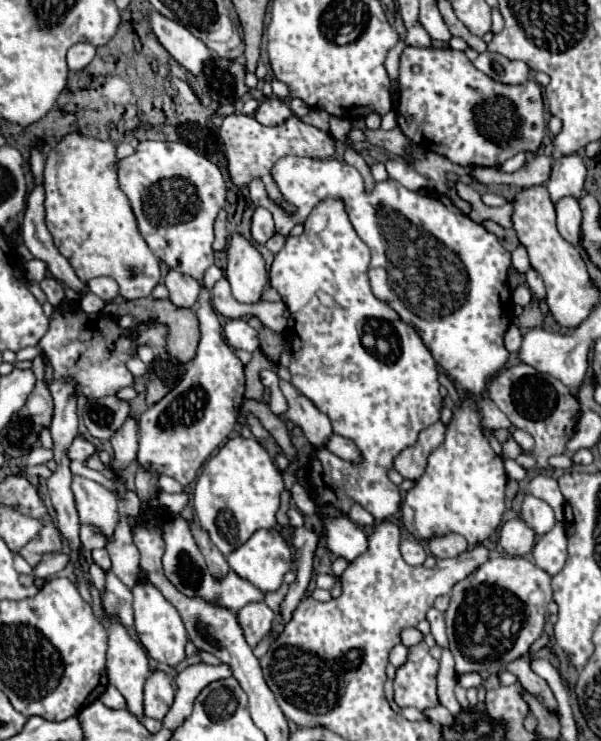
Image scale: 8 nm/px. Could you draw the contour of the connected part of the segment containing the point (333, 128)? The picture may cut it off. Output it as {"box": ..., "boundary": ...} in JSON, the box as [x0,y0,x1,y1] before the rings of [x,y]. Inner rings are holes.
{"box":[329,116,350,143],"boundary":[[[331,116],[329,121],[329,130],[335,139],[340,140],[343,143],[348,143],[347,134],[350,131],[350,128],[350,120]]]}

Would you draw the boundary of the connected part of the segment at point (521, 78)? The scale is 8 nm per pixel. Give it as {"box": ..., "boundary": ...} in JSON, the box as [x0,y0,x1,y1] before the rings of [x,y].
{"box":[474,52,530,84],"boundary":[[[482,52],[476,60],[474,66],[488,74],[492,80],[504,82],[504,84],[522,84],[528,80],[530,68],[520,62],[520,60],[508,60],[502,54],[496,52]]]}

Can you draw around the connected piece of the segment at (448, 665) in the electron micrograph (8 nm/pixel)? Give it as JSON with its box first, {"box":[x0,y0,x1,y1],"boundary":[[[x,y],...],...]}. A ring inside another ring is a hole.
{"box":[438,650,462,714],"boundary":[[[442,650],[440,670],[438,670],[438,700],[442,706],[450,710],[450,714],[458,714],[462,708],[454,696],[456,672],[454,672],[454,656],[448,650]]]}

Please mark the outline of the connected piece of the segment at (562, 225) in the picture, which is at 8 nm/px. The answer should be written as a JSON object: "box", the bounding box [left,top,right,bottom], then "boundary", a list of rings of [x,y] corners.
{"box":[556,198,582,246],"boundary":[[[562,198],[556,204],[558,212],[558,232],[560,236],[570,242],[572,246],[580,244],[580,224],[582,224],[582,212],[578,206],[578,200],[574,198]]]}

